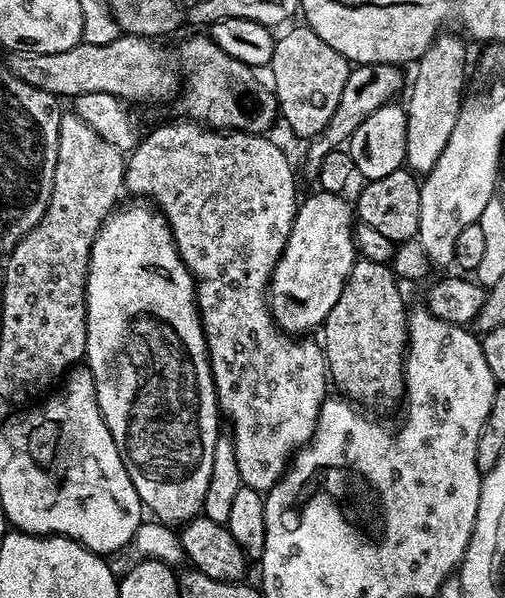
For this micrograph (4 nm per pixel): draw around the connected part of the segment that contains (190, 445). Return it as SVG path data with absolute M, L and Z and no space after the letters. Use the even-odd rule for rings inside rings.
M151 205L143 206L147 207L127 207L124 211L122 211L122 209L112 211L111 215L105 220L103 227L98 233L97 241L93 241L93 249L91 250L91 256L89 257L89 273L87 274L87 353L85 356L85 365L93 373L93 377L95 378L95 388L97 389L97 405L101 409L103 420L109 429L109 433L113 433L113 441L117 445L117 449L121 453L121 461L129 473L129 481L133 481L133 485L137 489L139 500L142 501L144 508L146 508L150 514L151 511L155 514L152 516L154 516L158 522L168 525L182 525L186 523L188 519L196 518L196 516L202 512L203 502L205 501L205 489L209 489L209 473L213 473L213 445L217 445L217 437L221 433L221 427L219 427L221 412L219 400L216 398L215 376L211 374L213 359L212 356L207 356L207 339L203 336L203 323L199 320L199 315L201 316L201 307L197 302L195 278L191 275L191 271L185 265L185 261L177 249L175 238L171 232L171 227L167 224L167 218L163 215L163 212Z

